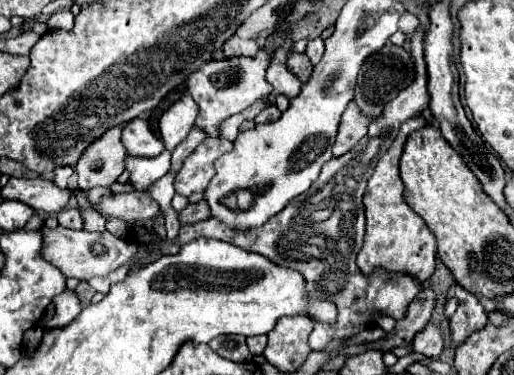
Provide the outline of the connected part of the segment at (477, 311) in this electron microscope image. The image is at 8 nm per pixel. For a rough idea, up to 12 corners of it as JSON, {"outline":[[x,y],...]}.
{"outline":[[467,294],[451,316],[451,338],[459,346],[487,324],[475,294]]}

